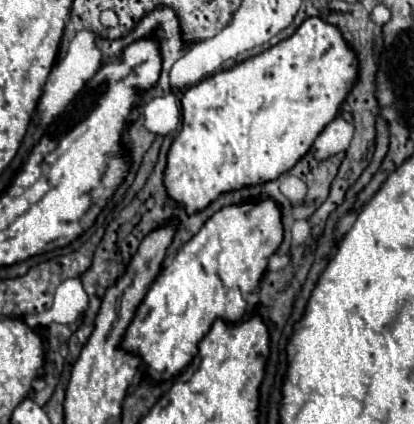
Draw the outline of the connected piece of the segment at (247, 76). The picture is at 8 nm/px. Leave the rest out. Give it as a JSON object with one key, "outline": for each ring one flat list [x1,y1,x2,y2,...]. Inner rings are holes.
{"outline":[[308,18,290,38,186,88,182,96,182,128,166,158,166,196,192,216,202,212,220,194,276,180,310,150,322,128,336,118,356,78,356,54,348,48,340,30,320,18]]}

